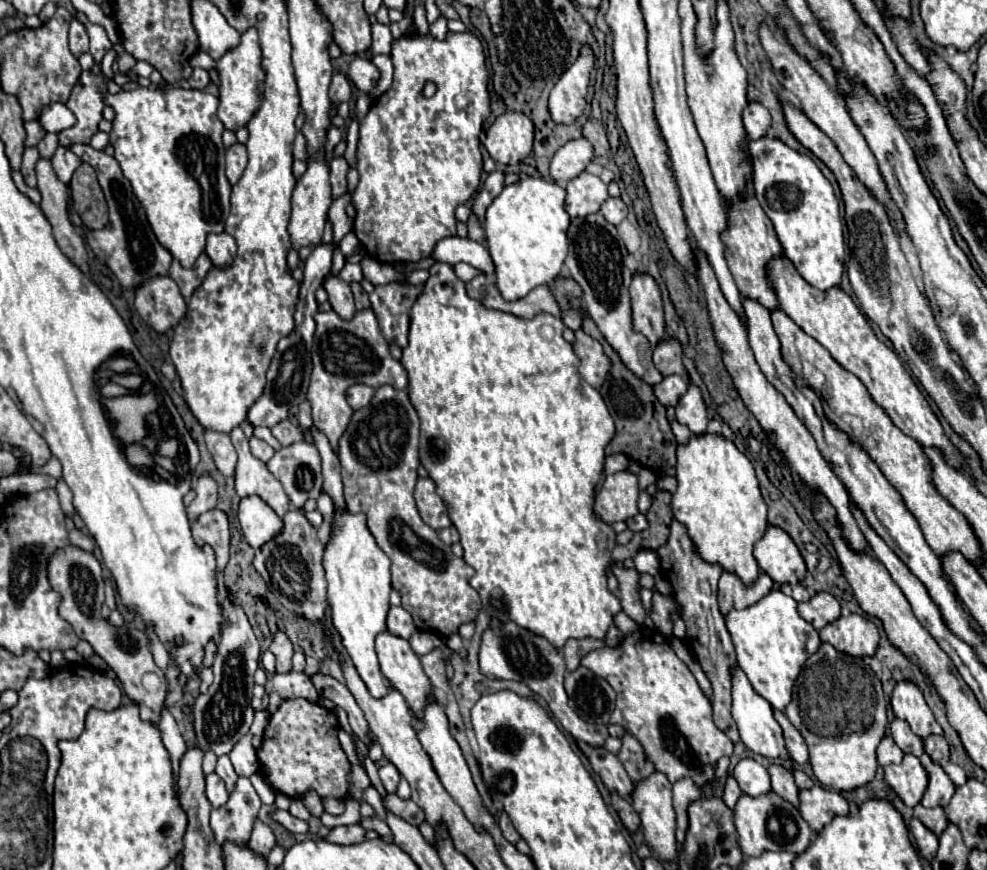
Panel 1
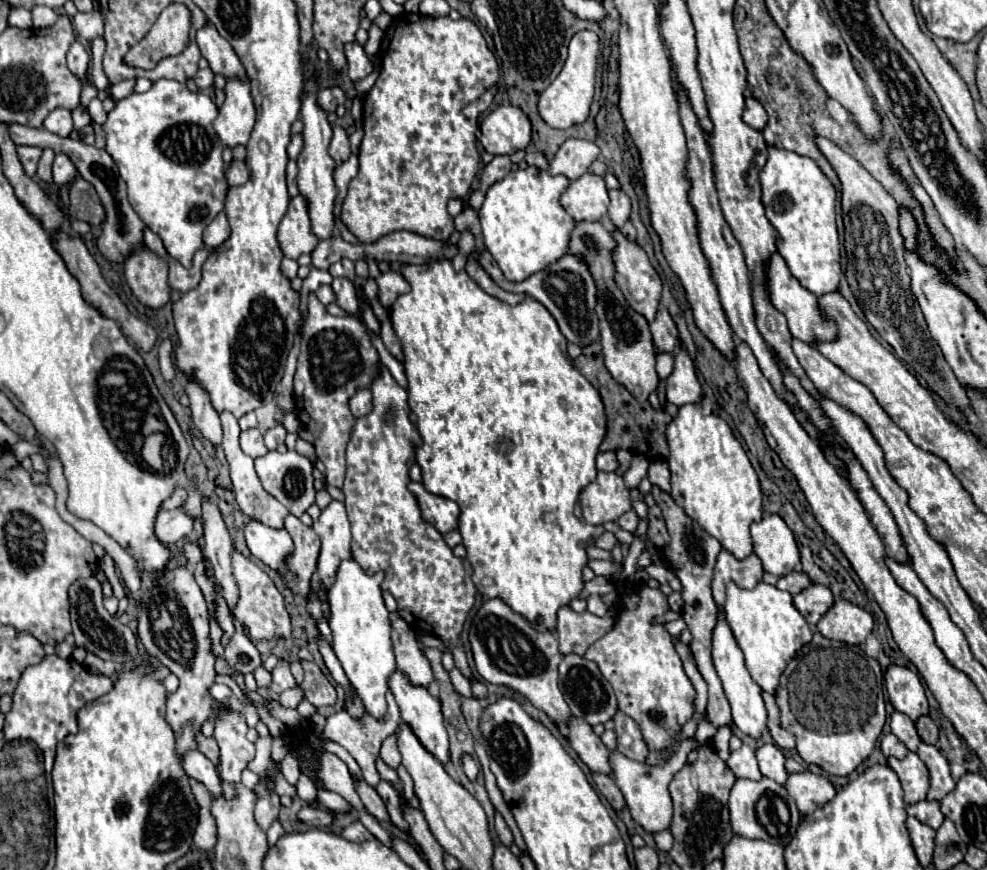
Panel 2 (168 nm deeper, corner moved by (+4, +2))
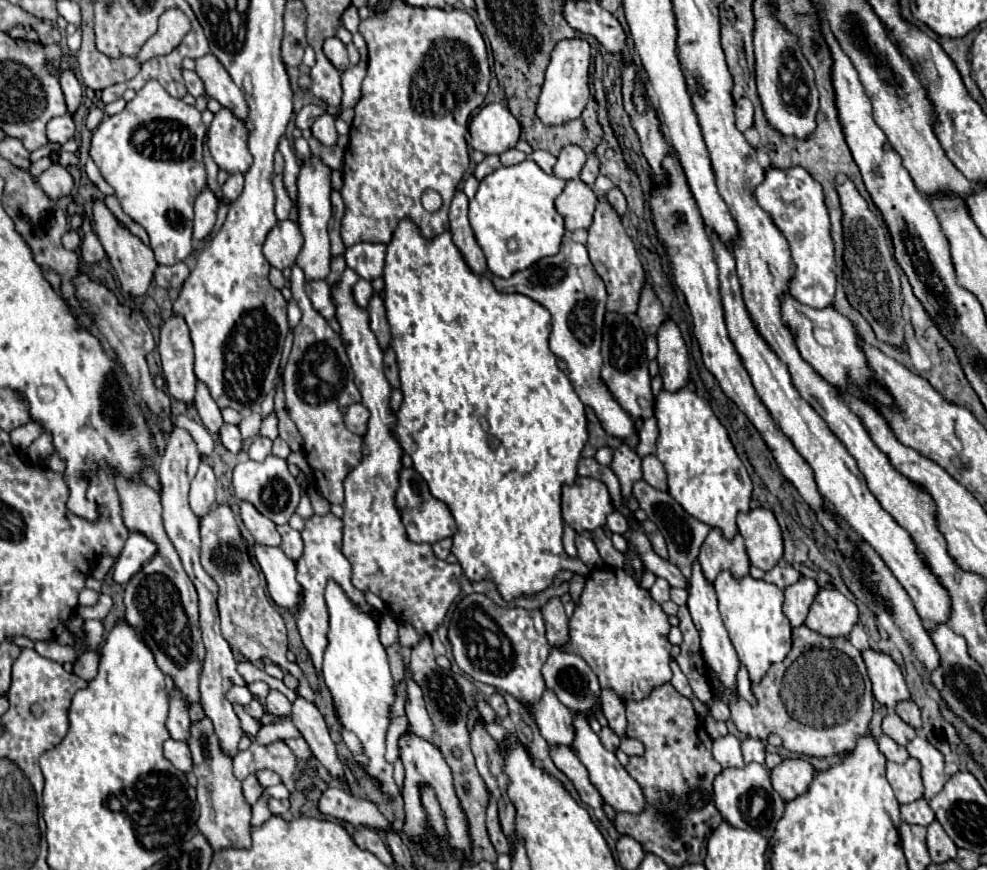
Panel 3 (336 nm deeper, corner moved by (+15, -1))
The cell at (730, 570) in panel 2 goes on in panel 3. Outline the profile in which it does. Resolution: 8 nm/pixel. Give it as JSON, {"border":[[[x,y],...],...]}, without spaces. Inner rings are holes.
{"border":[[[712,527],[710,533],[706,535],[700,547],[698,561],[708,581],[714,581],[716,575],[724,569],[732,571],[732,575],[736,577],[744,577],[750,567],[742,535],[736,533],[734,539],[726,539],[722,531],[716,527]]]}

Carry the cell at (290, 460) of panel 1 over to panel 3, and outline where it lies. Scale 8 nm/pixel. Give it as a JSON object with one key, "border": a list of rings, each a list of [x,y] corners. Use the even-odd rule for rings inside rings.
{"border":[[[268,455],[262,463],[256,463],[256,461],[250,461],[250,459],[238,463],[234,467],[232,487],[234,487],[234,493],[240,501],[252,503],[264,517],[272,519],[276,525],[290,521],[292,513],[298,507],[300,495],[302,495],[298,481],[290,475],[290,471],[286,467],[286,461],[280,459],[280,457],[274,457],[274,455]]]}

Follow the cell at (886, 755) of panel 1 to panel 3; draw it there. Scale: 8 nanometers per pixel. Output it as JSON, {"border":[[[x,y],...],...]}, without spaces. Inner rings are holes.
{"border":[[[882,735],[878,737],[878,743],[880,743],[880,751],[886,755],[888,761],[896,761],[896,763],[904,763],[910,755],[906,751],[906,747],[898,745],[894,739],[890,739],[888,735]]]}

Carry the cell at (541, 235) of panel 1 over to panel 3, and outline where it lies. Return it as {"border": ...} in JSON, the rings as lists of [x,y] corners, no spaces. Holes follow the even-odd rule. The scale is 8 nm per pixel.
{"border":[[[526,159],[512,167],[500,167],[480,181],[476,197],[470,201],[470,225],[474,229],[476,241],[480,243],[482,251],[486,255],[488,271],[492,275],[506,279],[512,273],[530,267],[538,259],[558,253],[558,247],[560,247],[560,241],[564,235],[564,219],[556,211],[554,199],[562,193],[564,185],[566,185],[564,179],[544,173],[532,159]]]}

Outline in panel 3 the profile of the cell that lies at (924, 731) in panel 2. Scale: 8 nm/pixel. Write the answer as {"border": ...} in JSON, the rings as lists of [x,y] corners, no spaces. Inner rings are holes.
{"border":[[[908,699],[908,701],[898,701],[896,703],[896,707],[894,707],[894,711],[900,715],[900,719],[904,719],[908,725],[912,725],[912,727],[920,727],[922,725],[922,721],[920,721],[920,709],[918,709],[918,705],[912,701],[912,699]]]}

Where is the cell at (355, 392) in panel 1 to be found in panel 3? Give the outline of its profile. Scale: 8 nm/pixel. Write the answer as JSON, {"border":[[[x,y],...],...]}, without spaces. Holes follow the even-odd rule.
{"border":[[[354,403],[354,405],[348,407],[346,417],[344,417],[344,423],[346,423],[346,427],[348,427],[352,433],[364,435],[364,433],[366,433],[368,419],[370,419],[370,411],[368,411],[362,403]]]}

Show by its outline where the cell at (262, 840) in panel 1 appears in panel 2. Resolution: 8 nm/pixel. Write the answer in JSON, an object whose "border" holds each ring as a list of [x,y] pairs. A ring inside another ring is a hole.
{"border":[[[259,782],[255,786],[255,794],[259,796],[259,800],[255,802],[255,822],[259,824],[261,830],[267,830],[275,822],[275,818],[279,814],[279,808],[281,808],[279,796],[275,792],[269,792],[263,786],[263,782]]]}

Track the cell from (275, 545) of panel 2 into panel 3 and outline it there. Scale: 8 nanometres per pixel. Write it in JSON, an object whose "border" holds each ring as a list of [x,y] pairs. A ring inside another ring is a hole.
{"border":[[[254,547],[254,555],[266,575],[268,593],[278,607],[298,613],[302,605],[302,585],[296,581],[296,563],[278,547]]]}

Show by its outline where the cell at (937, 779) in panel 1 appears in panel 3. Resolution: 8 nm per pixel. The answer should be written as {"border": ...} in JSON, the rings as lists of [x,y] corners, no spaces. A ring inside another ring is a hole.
{"border":[[[916,737],[906,745],[910,757],[922,763],[922,779],[924,779],[924,799],[932,799],[946,783],[948,775],[944,773],[944,757],[942,753],[928,743],[924,737]]]}

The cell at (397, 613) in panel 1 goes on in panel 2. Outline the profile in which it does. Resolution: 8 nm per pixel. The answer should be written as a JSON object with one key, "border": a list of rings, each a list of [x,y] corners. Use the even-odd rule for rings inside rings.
{"border":[[[391,612],[389,620],[391,620],[391,628],[393,628],[391,640],[393,640],[397,668],[411,680],[411,684],[429,686],[429,682],[433,680],[433,672],[417,644],[415,632],[409,628],[409,624],[397,612]]]}

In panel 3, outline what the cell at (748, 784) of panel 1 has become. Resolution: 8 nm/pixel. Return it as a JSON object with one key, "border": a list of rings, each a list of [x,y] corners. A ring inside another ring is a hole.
{"border":[[[730,733],[724,735],[724,737],[714,739],[712,755],[722,767],[744,767],[740,741],[734,735],[730,735]]]}

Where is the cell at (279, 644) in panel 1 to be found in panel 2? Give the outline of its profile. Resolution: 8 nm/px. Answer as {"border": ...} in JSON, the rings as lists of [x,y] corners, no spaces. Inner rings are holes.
{"border":[[[281,658],[279,664],[273,668],[271,676],[273,676],[273,680],[271,680],[271,690],[277,692],[277,694],[281,694],[285,688],[295,686],[295,678],[293,678],[293,674],[289,672],[289,662],[283,660],[283,658]]]}

